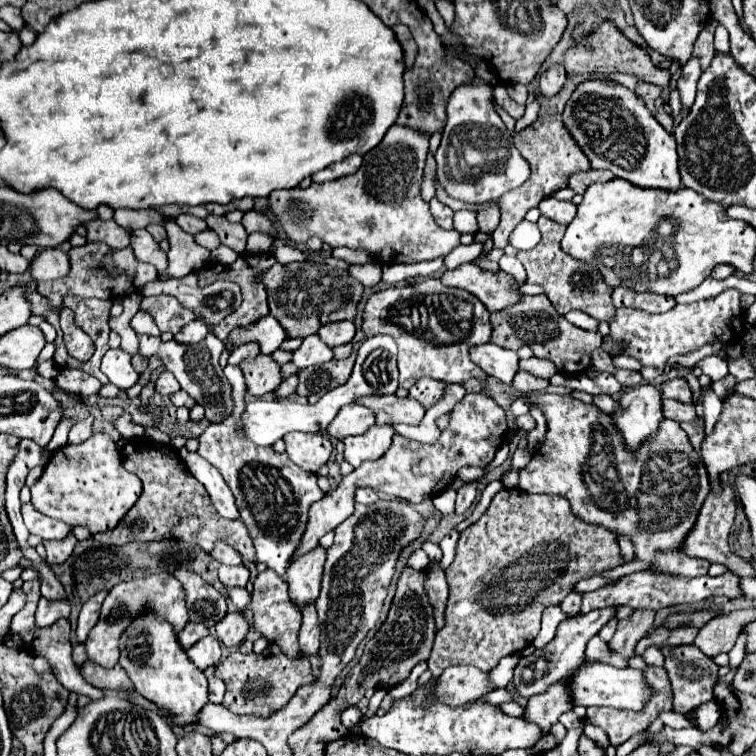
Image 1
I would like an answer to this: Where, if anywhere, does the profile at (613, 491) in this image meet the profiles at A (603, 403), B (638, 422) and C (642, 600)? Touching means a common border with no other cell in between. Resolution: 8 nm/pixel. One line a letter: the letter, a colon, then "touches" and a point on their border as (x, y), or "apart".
A: touches (600, 409)
B: touches (624, 440)
C: touches (677, 576)

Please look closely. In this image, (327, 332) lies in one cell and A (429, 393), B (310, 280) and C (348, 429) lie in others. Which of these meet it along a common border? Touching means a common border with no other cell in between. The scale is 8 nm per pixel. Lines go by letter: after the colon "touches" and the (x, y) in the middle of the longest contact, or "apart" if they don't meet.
A: apart
B: touches (332, 322)
C: apart

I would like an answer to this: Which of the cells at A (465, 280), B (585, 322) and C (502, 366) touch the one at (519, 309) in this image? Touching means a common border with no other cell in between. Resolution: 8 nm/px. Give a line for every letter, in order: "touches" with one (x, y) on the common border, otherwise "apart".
A: touches (510, 306)
B: touches (577, 325)
C: touches (503, 347)

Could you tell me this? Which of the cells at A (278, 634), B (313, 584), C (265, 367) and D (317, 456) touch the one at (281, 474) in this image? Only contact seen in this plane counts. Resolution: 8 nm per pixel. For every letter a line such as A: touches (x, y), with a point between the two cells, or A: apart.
A: touches (275, 572)
B: touches (287, 569)
C: touches (243, 377)
D: touches (298, 465)

